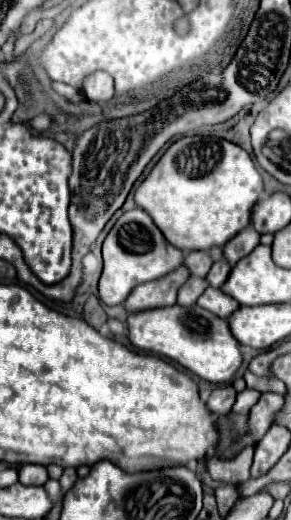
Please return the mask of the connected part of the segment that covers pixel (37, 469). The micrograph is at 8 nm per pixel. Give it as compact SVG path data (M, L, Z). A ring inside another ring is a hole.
M22 464L20 466L20 482L22 484L36 484L36 486L44 486L48 480L48 472L44 466L40 464Z

